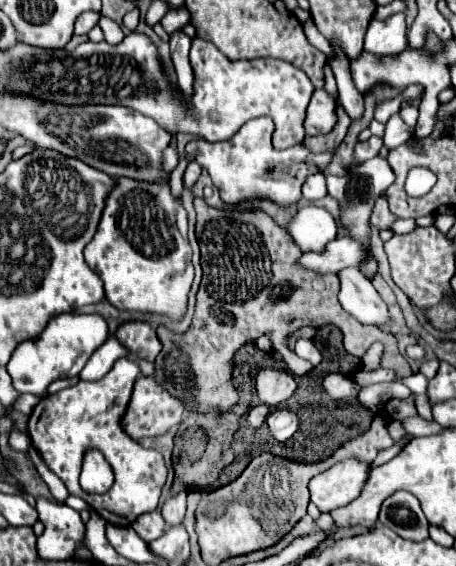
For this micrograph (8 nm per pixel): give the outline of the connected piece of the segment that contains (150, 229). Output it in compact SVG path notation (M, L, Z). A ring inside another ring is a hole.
M128 178L116 180L116 190L108 196L108 206L104 208L98 232L84 248L88 264L102 278L108 302L118 310L136 310L146 314L160 314L174 322L180 322L186 314L188 292L194 280L192 268L192 248L188 242L188 218L182 202L174 200L170 186L156 186L148 182L132 182Z

